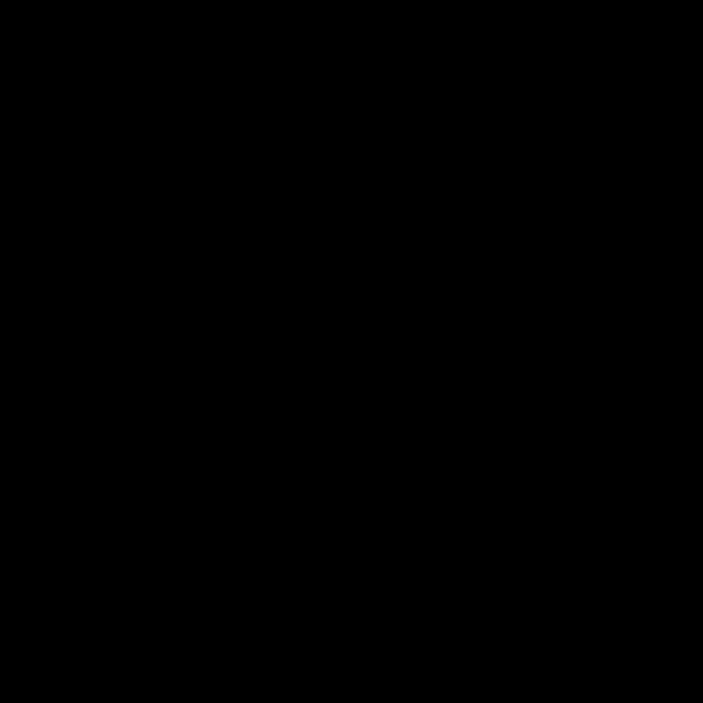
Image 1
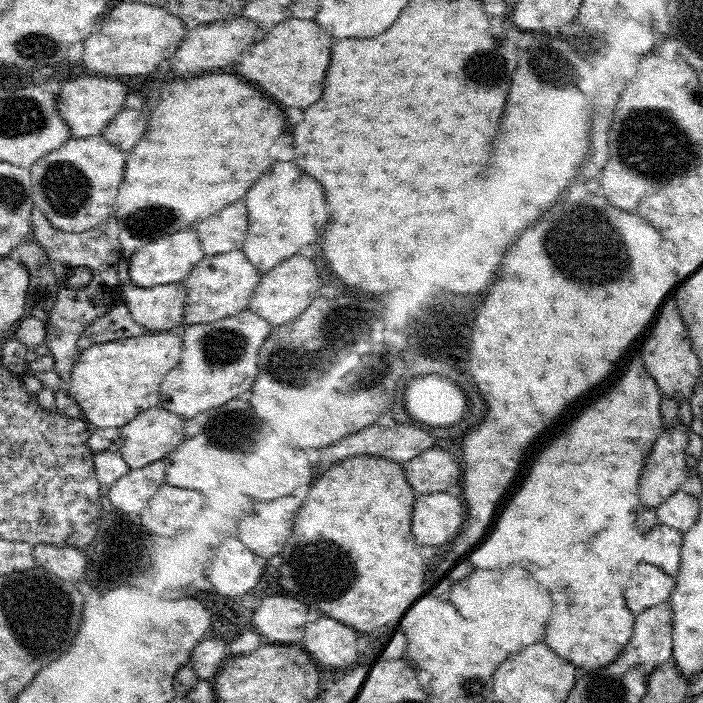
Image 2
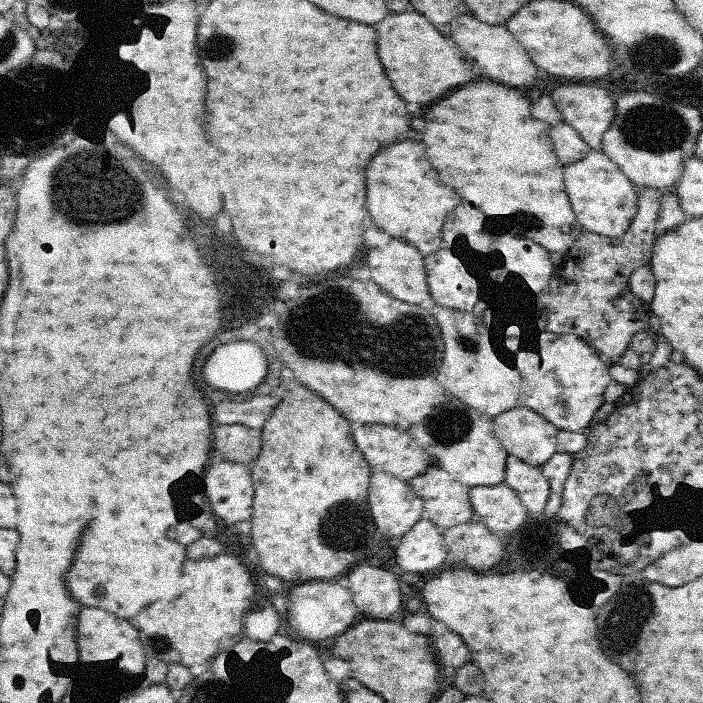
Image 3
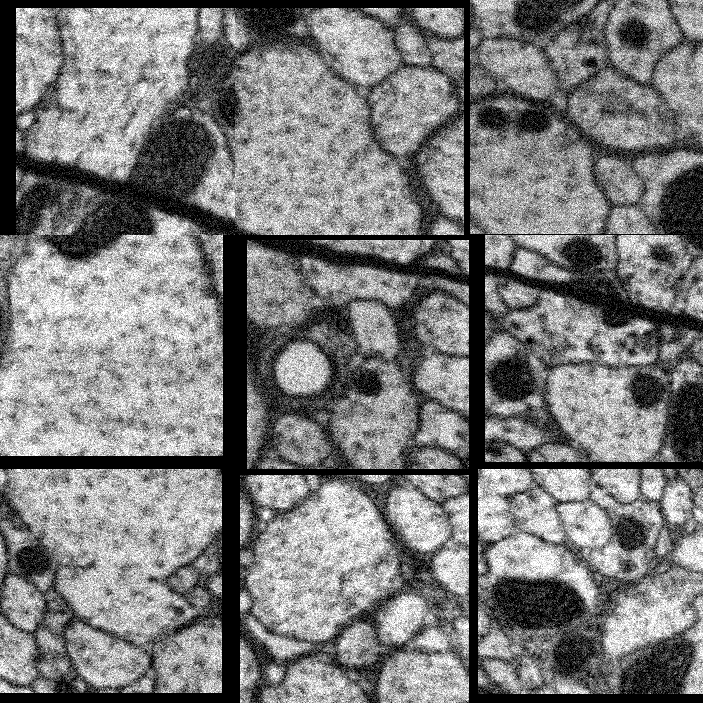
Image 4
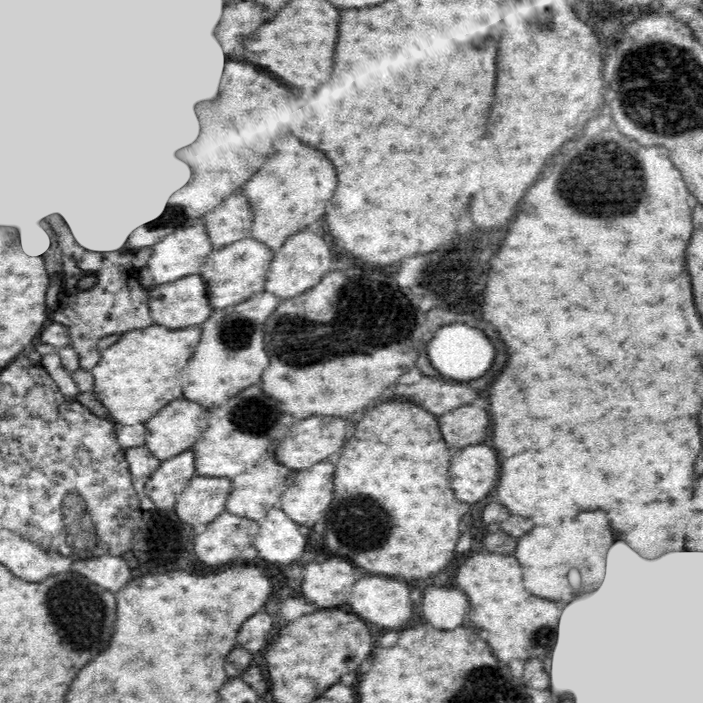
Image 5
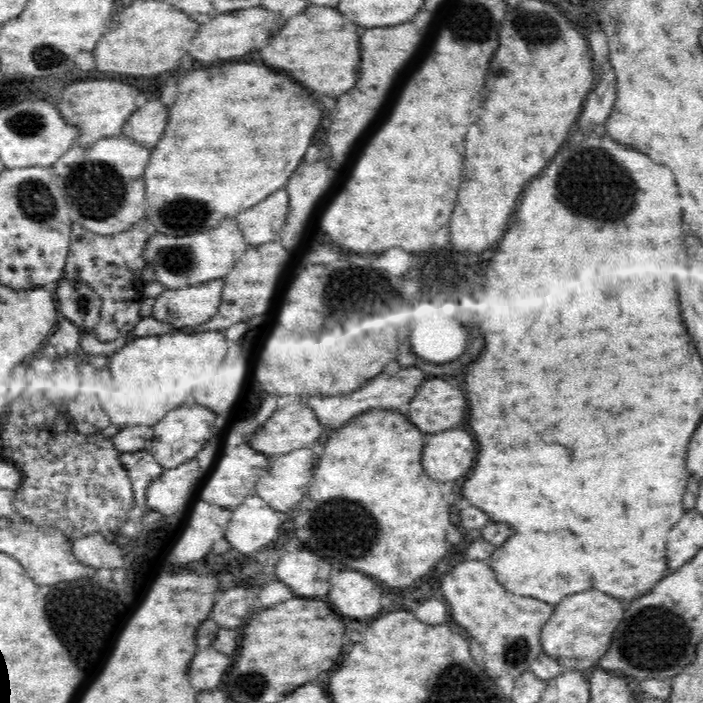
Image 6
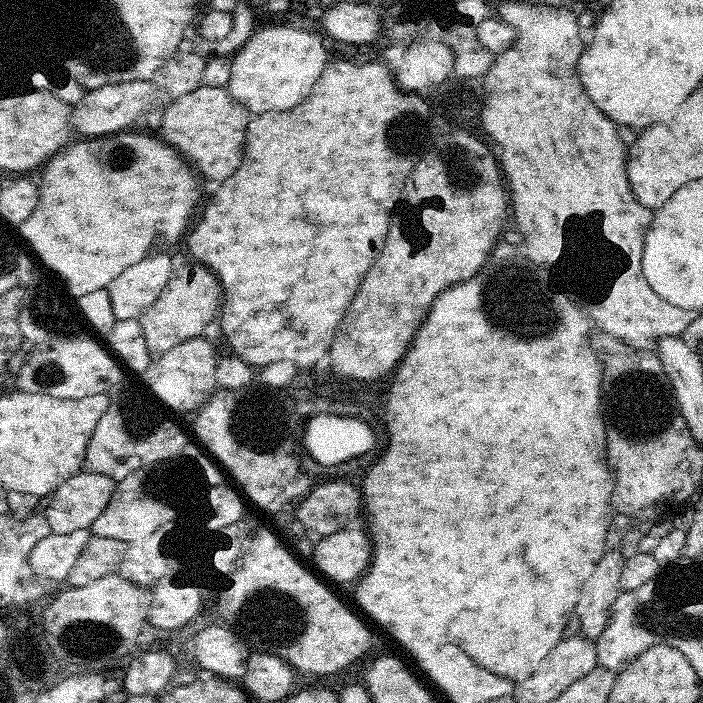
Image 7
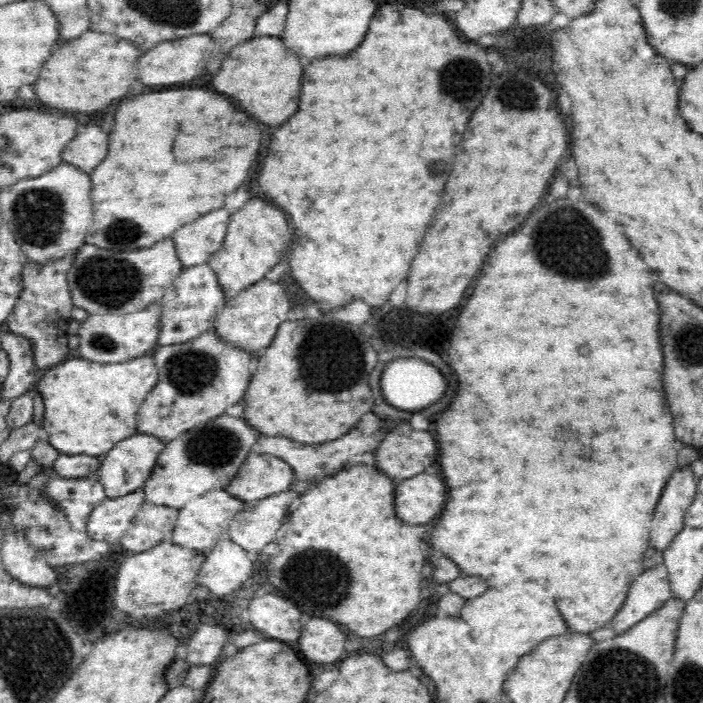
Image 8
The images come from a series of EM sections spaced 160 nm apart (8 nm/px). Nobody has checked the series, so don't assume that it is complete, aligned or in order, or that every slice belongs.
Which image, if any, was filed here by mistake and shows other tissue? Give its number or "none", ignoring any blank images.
none

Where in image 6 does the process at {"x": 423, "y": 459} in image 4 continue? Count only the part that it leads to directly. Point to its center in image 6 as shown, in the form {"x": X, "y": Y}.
{"x": 293, "y": 426}

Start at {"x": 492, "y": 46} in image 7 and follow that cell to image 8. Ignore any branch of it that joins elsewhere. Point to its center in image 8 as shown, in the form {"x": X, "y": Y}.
{"x": 575, "y": 0}

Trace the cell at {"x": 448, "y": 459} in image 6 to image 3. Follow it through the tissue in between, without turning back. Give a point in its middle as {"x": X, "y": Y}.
{"x": 229, "y": 487}

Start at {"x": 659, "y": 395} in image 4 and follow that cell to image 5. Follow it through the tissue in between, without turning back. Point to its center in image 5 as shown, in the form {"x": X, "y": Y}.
{"x": 136, "y": 376}

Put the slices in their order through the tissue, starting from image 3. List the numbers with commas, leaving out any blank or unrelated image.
3, 5, 2, 6, 8, 7, 4

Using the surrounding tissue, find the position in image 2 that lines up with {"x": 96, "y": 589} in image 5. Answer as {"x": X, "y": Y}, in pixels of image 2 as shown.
{"x": 70, "y": 584}

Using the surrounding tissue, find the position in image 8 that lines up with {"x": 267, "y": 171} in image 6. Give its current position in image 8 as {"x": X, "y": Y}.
{"x": 212, "y": 192}

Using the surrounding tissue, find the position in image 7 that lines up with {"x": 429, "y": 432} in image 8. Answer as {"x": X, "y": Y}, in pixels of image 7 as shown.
{"x": 371, "y": 482}

